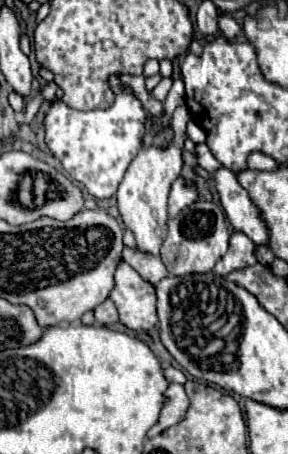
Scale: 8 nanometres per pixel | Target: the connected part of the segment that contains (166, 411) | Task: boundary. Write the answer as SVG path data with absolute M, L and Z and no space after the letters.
M170 384L164 392L164 406L162 406L162 412L160 412L160 418L158 422L148 430L148 436L156 436L160 434L162 430L170 428L172 424L176 424L178 420L184 418L184 412L188 408L188 396L184 392L184 386L182 384Z

